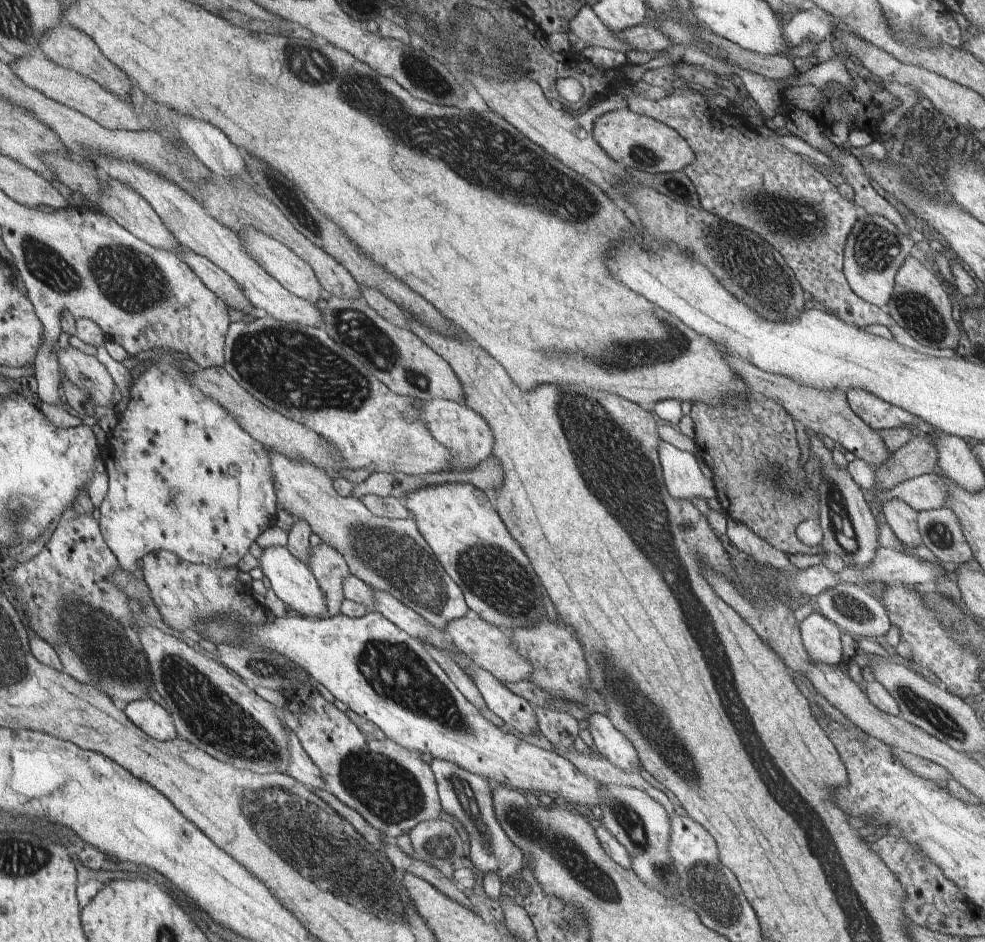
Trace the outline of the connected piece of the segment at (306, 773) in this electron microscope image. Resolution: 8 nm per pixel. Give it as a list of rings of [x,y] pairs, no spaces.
[[[284,726],[284,730],[286,730],[286,736],[288,736],[288,750],[290,750],[290,764],[288,764],[288,772],[285,774],[298,780],[308,788],[325,790],[324,778],[322,778],[318,766],[310,760],[304,748],[302,748],[298,736],[286,726]]]

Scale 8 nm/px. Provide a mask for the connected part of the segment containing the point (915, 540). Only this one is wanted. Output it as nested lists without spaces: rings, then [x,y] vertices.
[[[890,500],[879,513],[885,517],[900,543],[910,549],[923,545],[918,525],[918,510],[910,508],[902,500]]]

